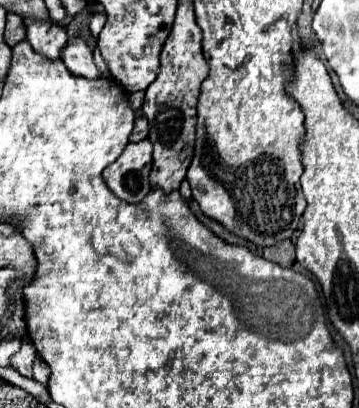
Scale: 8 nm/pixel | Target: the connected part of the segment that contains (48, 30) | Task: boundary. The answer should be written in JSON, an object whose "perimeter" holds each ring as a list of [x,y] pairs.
{"perimeter":[[[25,18],[25,38],[29,44],[39,52],[45,54],[49,60],[59,60],[61,50],[67,44],[67,32],[63,26],[53,24],[51,20],[35,20],[35,18]]]}

